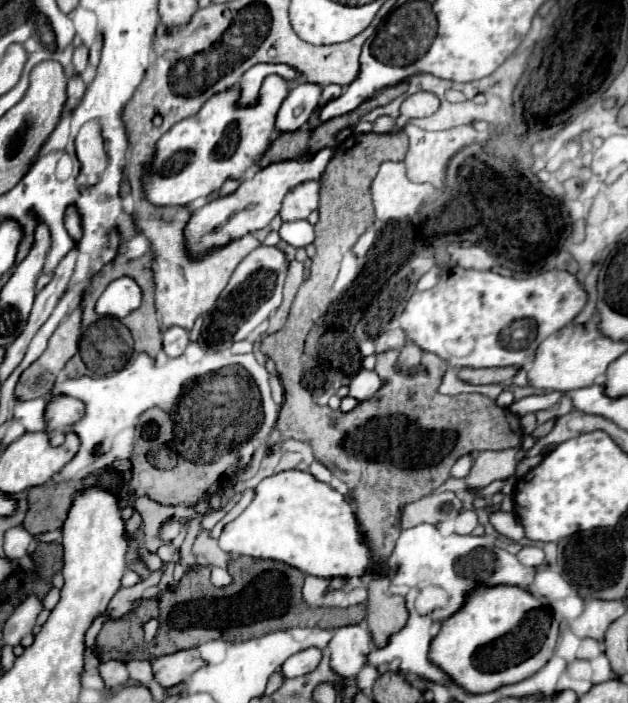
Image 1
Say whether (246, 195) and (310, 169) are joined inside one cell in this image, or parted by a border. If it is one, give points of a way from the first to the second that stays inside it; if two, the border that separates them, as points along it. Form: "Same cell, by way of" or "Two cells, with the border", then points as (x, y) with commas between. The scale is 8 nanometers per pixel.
Same cell, by way of (277, 179)

